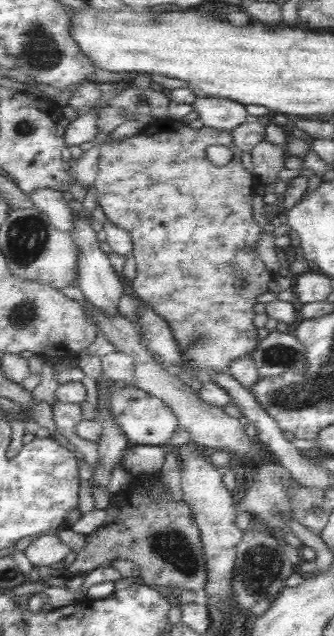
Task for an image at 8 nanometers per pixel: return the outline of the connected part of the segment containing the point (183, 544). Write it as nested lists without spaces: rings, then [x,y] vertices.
[[[136,484],[111,495],[119,504],[119,513],[112,514],[112,506],[106,509],[106,523],[88,535],[86,550],[77,555],[68,571],[74,576],[78,573],[88,575],[101,566],[109,566],[115,559],[121,559],[136,565],[141,574],[139,581],[145,585],[167,586],[175,593],[183,590],[198,593],[204,589],[208,583],[208,567],[193,513],[184,501],[175,501],[169,490],[165,495],[159,502],[146,504],[140,498]]]

